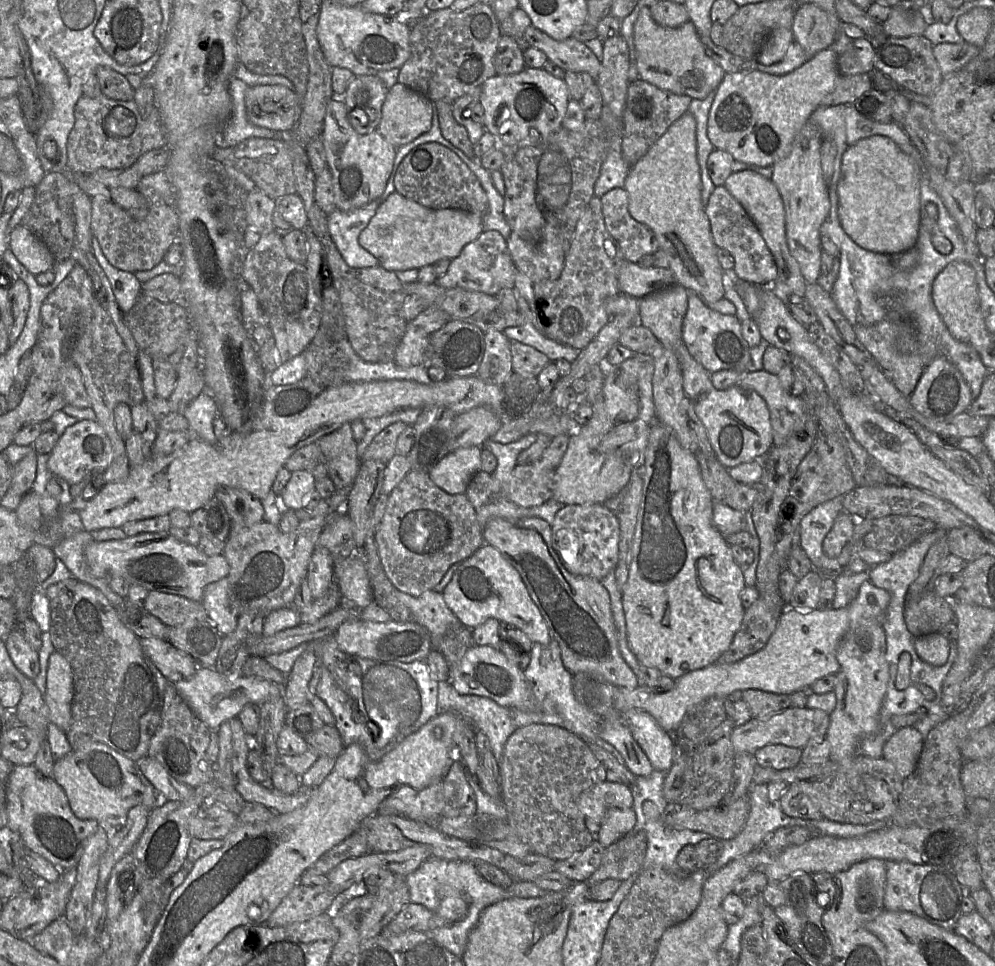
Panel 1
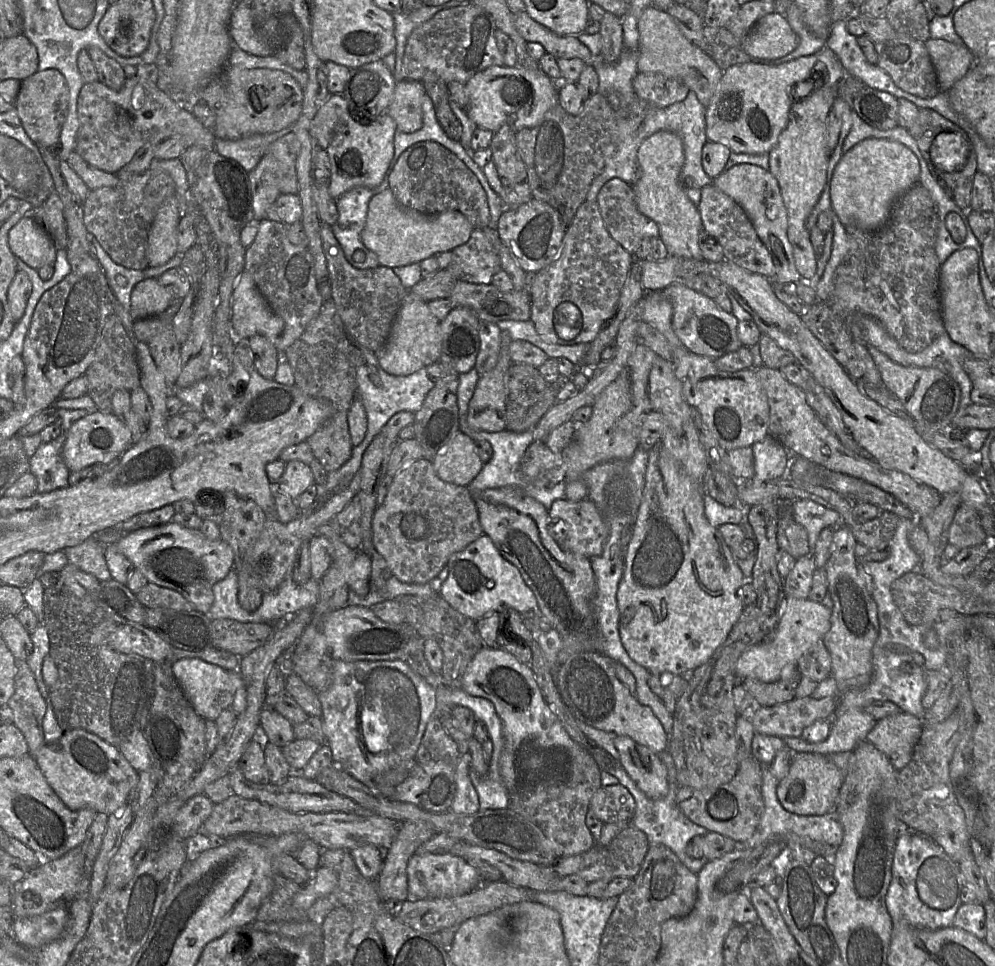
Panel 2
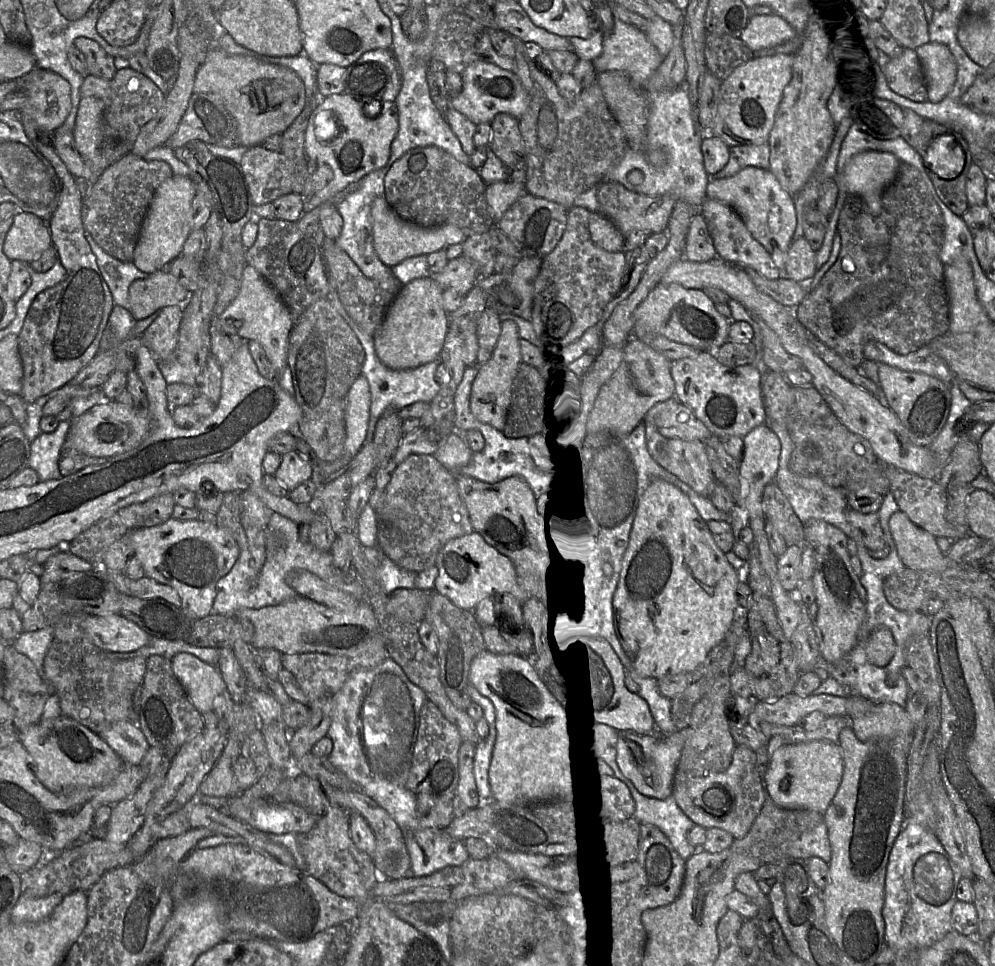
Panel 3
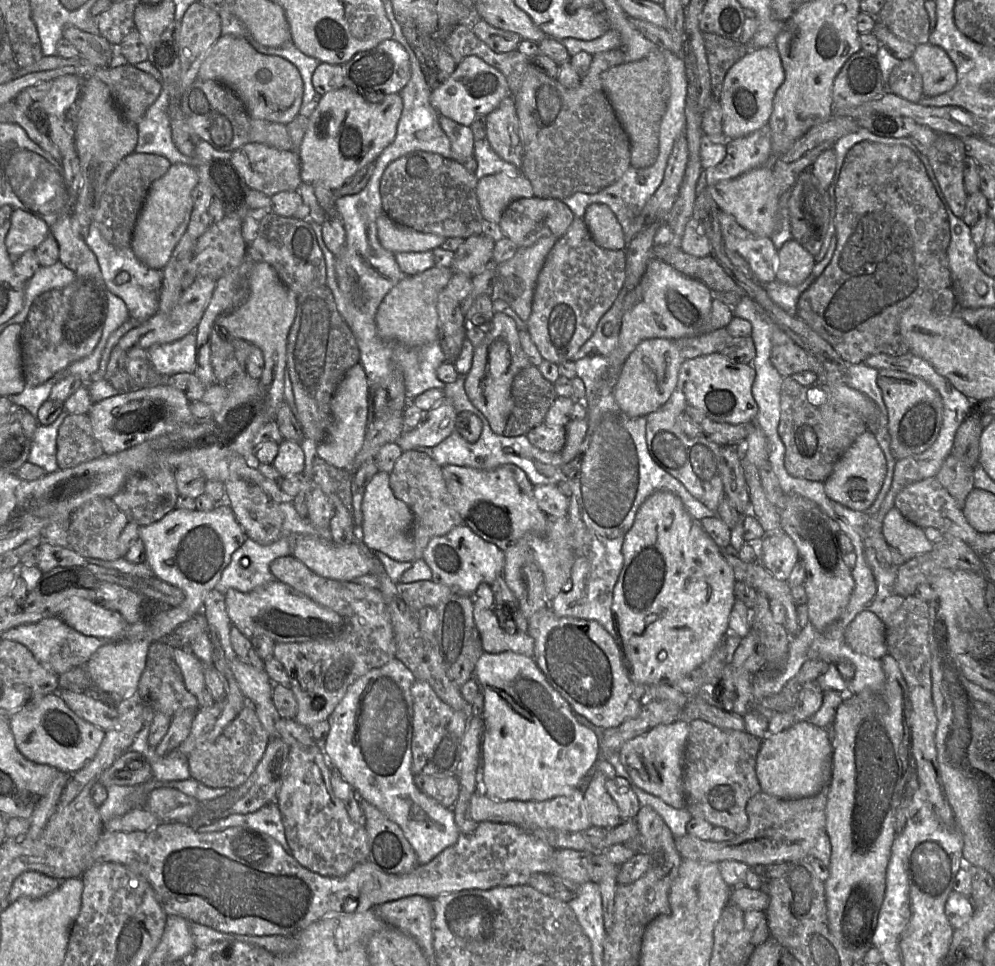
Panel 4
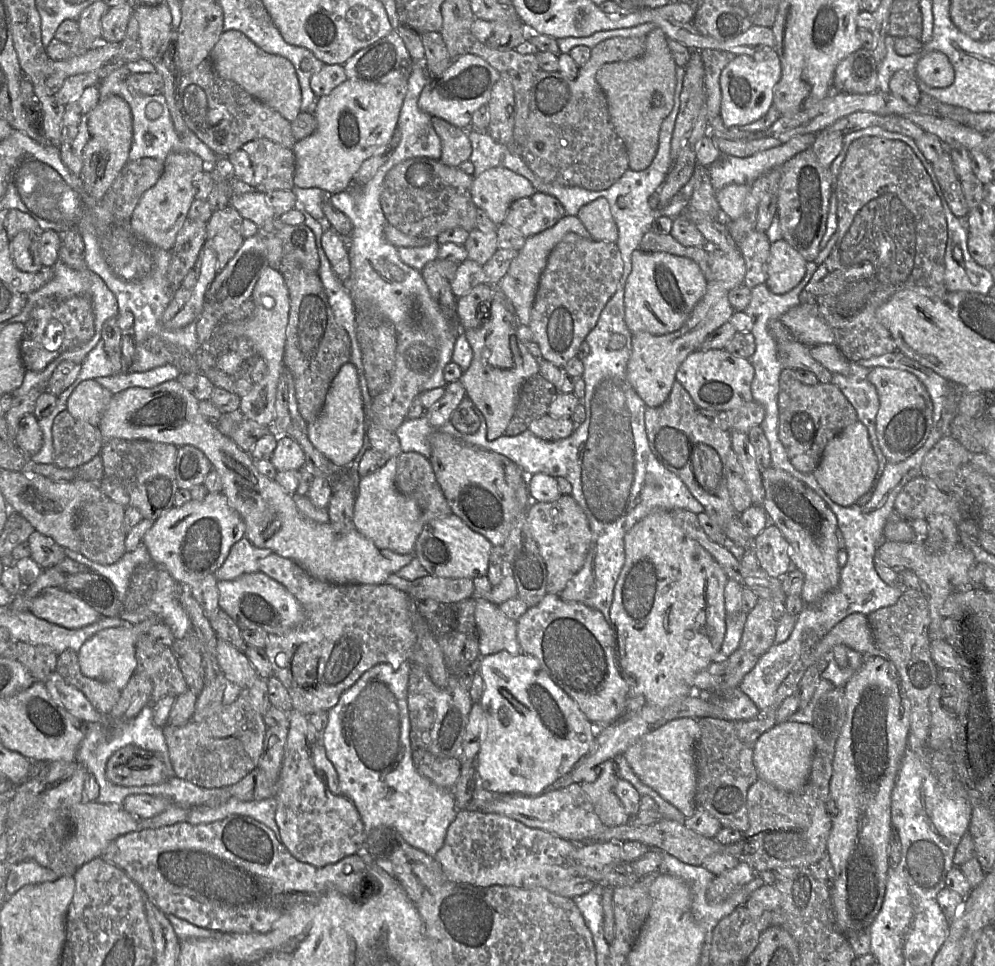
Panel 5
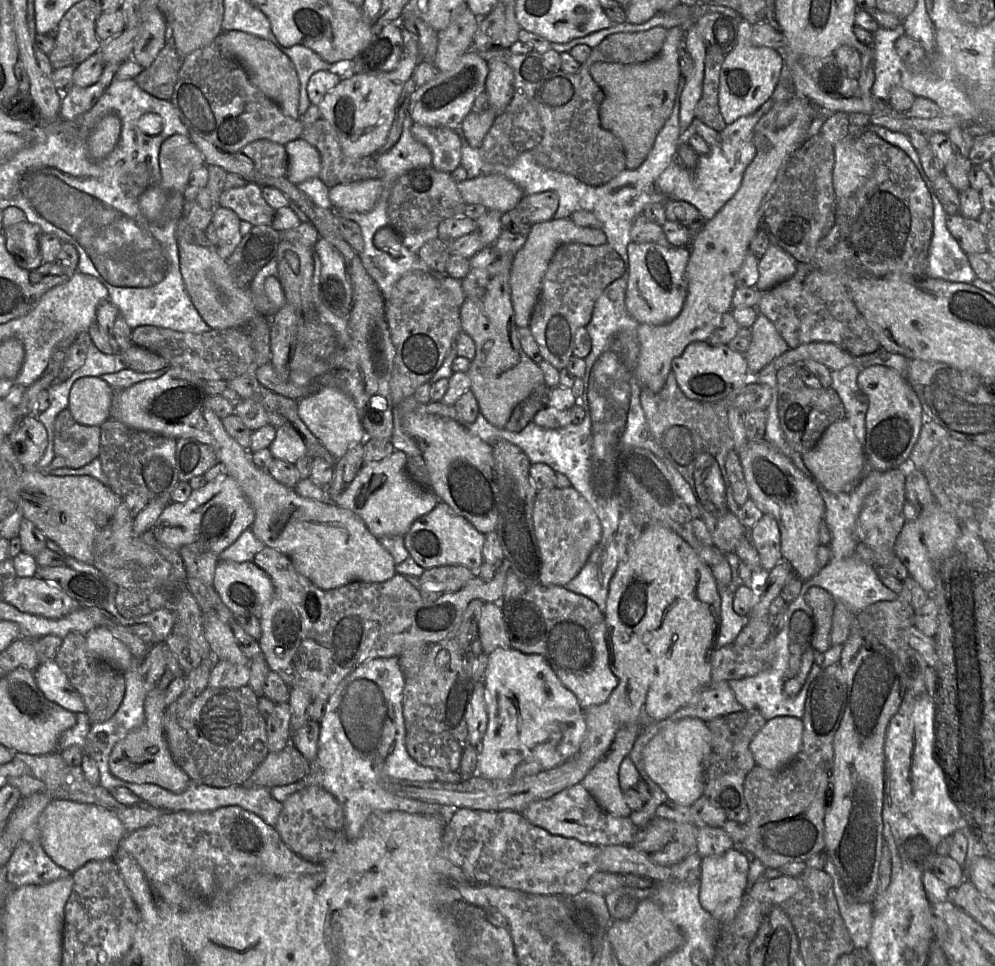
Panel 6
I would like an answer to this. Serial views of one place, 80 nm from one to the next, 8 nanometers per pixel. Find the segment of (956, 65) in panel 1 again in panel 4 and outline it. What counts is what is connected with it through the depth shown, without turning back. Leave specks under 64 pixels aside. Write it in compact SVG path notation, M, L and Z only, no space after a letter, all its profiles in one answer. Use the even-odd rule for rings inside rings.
M930 43L920 44L912 59L922 77L924 96L938 96L954 88L956 68L944 49Z

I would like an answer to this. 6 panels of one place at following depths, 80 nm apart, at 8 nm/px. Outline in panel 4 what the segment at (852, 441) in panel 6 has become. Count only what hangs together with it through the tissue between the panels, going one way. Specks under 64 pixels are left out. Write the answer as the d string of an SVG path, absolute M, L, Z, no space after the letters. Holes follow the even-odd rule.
M866 429L861 433L854 443L843 453L839 460L835 463L830 476L823 482L825 493L829 498L838 502L839 504L856 511L866 511L876 500L887 473L887 461L875 435Z

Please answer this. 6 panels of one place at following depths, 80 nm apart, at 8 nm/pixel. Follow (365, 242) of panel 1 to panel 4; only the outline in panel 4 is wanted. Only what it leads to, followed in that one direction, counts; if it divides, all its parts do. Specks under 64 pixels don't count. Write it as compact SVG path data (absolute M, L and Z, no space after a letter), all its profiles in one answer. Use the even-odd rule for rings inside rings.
M385 212L378 216L376 224L381 245L394 254L398 252L432 251L441 247L447 239L442 235L423 233L397 224Z

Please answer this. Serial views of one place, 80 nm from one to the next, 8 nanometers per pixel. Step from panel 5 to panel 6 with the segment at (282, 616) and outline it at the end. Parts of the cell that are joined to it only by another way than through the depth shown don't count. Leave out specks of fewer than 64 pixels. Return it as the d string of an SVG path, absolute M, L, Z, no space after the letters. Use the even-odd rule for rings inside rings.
M219 560L213 588L235 619L246 614L259 619L274 594L270 577L253 562Z

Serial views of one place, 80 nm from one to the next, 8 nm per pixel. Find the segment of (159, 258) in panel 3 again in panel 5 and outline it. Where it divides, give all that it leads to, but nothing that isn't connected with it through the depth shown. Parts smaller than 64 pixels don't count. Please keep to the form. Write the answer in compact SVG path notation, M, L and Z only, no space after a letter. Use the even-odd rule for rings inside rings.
M172 152L163 161L164 172L159 180L140 198L130 221L135 235L148 244L171 251L178 232L188 219L193 202L193 181L203 172L202 159L190 152Z

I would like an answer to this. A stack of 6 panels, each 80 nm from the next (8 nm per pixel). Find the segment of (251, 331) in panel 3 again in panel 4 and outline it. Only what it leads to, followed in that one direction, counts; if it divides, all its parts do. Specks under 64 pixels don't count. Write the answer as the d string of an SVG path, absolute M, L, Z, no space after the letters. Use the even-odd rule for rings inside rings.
M257 262L250 276L250 296L237 310L221 315L217 332L221 337L241 338L259 347L264 355L265 369L260 384L266 394L269 416L275 418L284 399L284 375L287 369L288 335L297 309L297 296L280 281L276 271L265 262Z

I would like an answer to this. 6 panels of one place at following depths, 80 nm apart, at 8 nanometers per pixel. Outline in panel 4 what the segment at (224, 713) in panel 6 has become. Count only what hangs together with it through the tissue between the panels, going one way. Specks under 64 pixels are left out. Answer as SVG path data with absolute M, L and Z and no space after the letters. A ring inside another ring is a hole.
M248 702L215 741L198 746L186 756L189 779L210 788L237 788L256 769L268 741L268 733L260 723L253 705Z

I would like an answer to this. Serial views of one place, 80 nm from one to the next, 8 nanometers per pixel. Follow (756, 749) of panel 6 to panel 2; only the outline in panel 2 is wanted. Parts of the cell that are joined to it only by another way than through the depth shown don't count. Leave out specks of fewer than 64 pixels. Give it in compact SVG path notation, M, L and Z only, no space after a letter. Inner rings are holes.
M794 753L786 776L778 783L777 797L782 807L792 814L823 816L836 810L844 779L845 773L827 755Z

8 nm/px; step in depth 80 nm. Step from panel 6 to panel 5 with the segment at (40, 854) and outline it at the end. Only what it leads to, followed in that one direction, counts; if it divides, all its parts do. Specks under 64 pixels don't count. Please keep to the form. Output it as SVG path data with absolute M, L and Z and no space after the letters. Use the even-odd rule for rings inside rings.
M24 861L14 865L7 878L6 891L8 896L15 894L26 885L53 882L59 875L35 861Z

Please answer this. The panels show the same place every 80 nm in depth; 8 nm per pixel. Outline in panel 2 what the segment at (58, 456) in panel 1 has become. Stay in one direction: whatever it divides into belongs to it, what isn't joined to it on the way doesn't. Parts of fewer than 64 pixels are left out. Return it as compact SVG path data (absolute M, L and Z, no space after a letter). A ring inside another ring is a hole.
M95 410L87 413L69 428L62 448L62 459L70 472L79 472L92 465L108 464L132 446L130 429L114 413Z

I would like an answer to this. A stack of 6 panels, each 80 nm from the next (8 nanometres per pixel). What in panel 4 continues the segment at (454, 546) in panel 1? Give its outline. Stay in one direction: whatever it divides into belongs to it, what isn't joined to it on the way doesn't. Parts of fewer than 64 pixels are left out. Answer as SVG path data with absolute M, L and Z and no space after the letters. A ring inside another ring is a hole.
M416 450L402 452L390 474L390 487L395 497L406 503L414 514L414 561L423 559L424 551L432 538L443 536L454 527L465 523L447 489L442 466L424 452Z

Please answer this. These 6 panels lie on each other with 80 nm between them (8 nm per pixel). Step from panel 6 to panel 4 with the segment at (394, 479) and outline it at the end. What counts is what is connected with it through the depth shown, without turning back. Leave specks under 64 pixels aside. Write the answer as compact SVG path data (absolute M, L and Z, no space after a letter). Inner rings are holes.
M378 471L367 484L362 499L363 522L358 529L358 540L372 551L380 551L400 561L414 561L414 514L406 503L395 497L390 487L390 474Z

